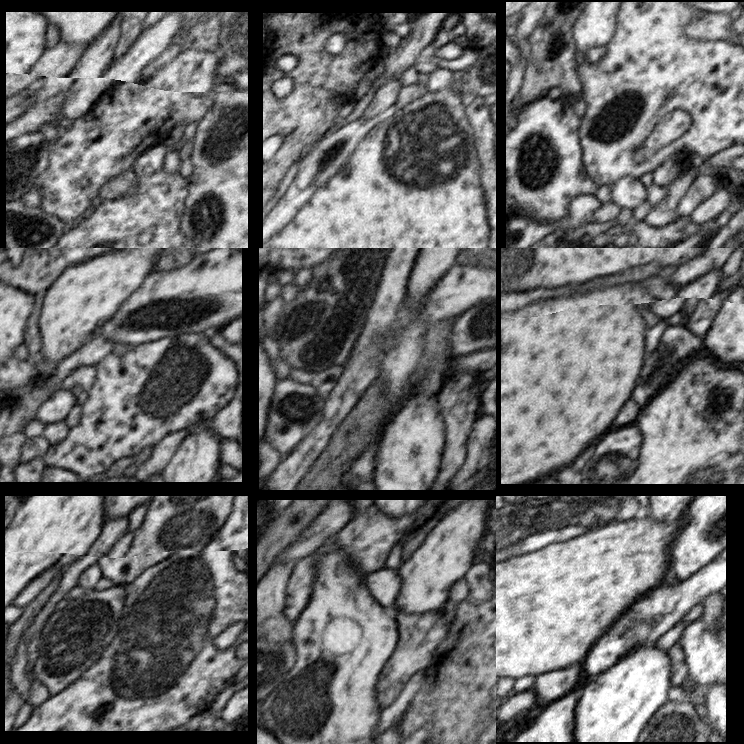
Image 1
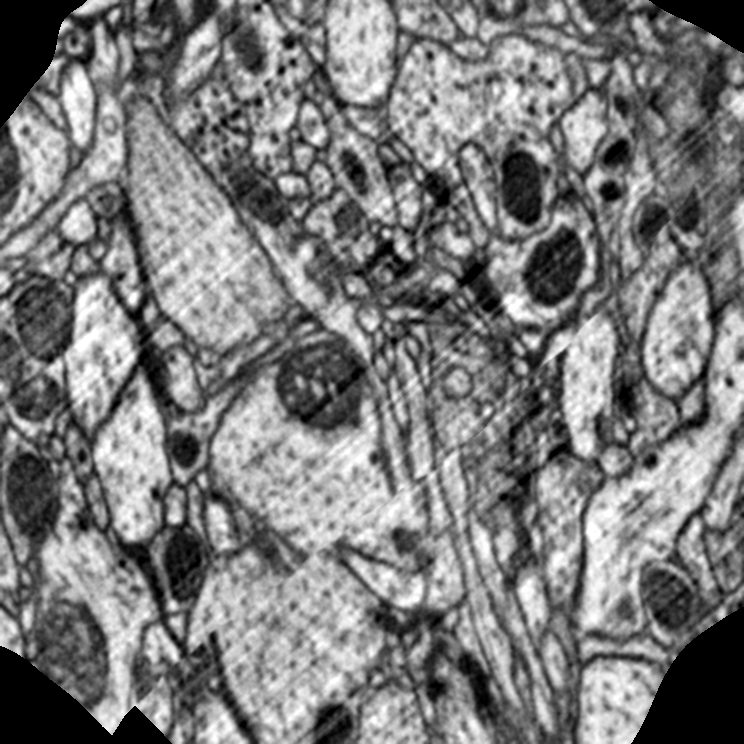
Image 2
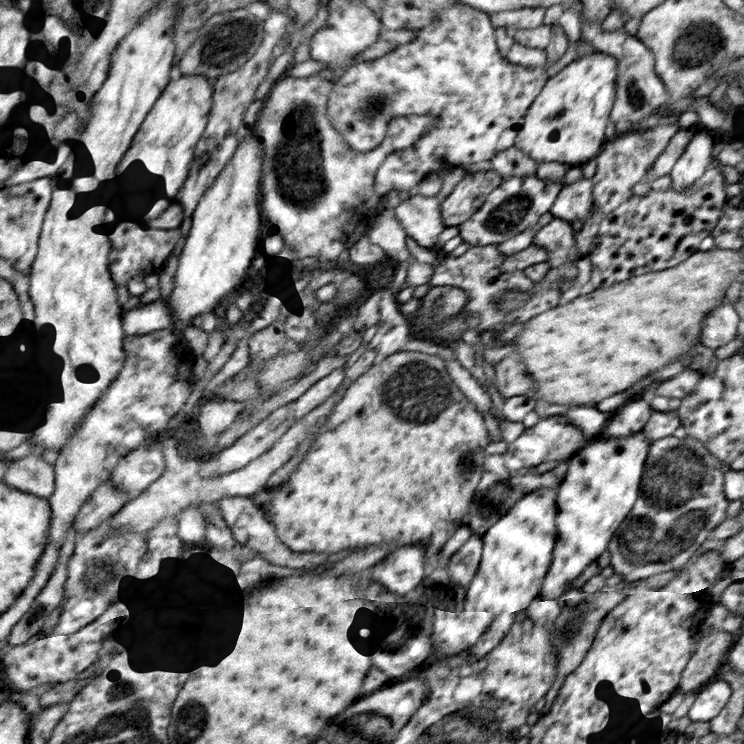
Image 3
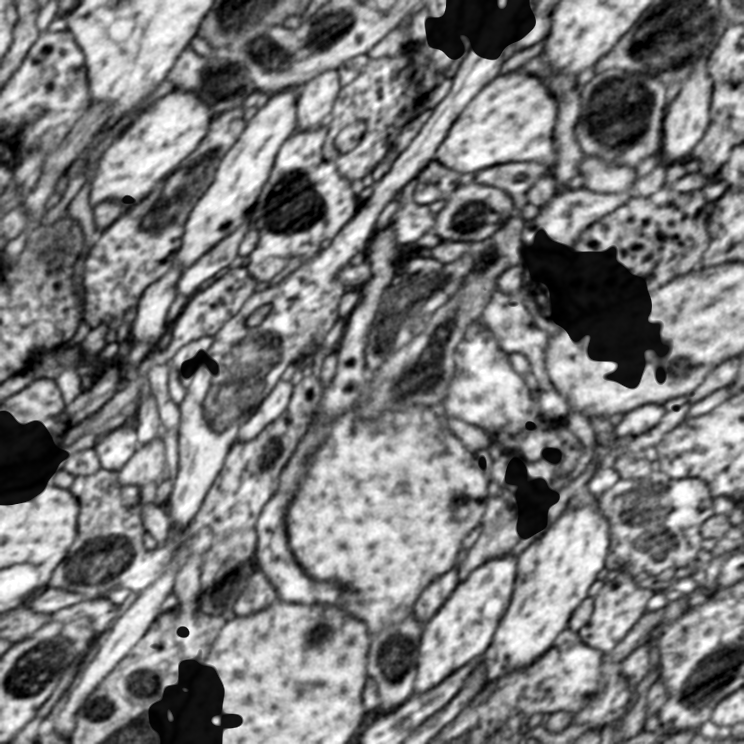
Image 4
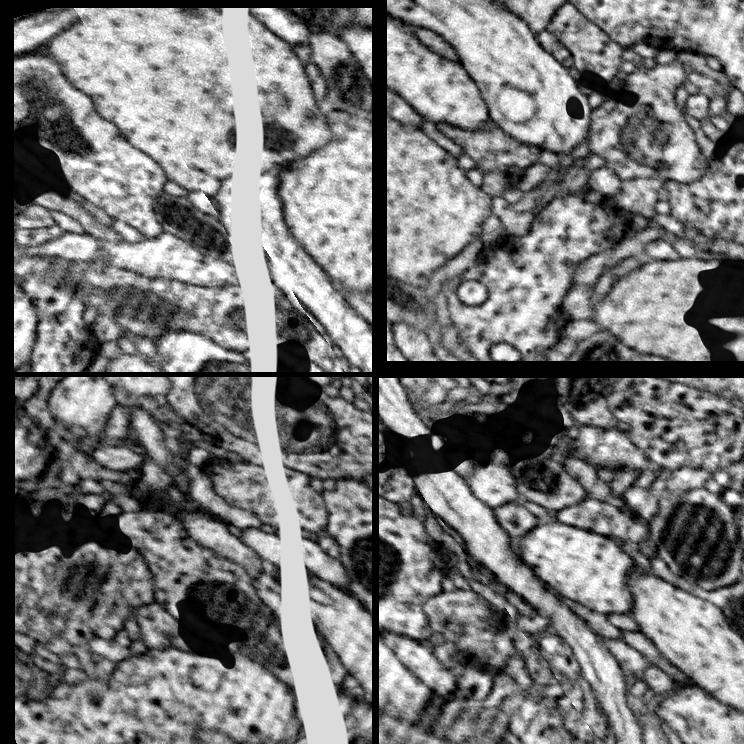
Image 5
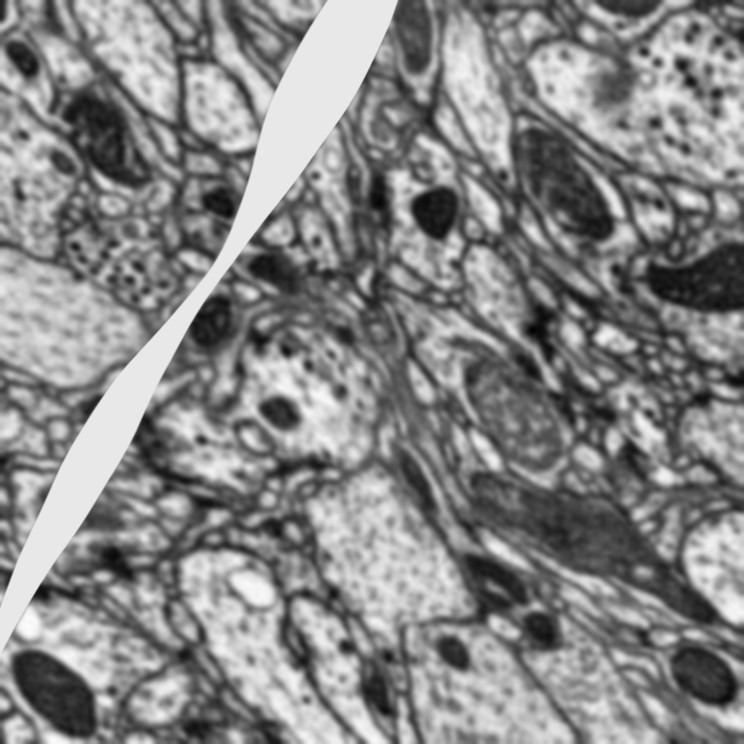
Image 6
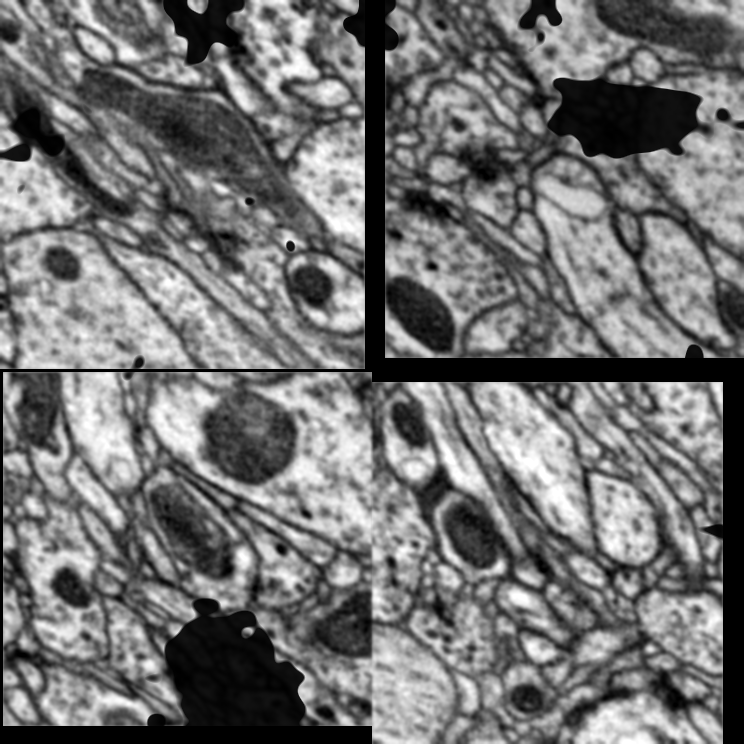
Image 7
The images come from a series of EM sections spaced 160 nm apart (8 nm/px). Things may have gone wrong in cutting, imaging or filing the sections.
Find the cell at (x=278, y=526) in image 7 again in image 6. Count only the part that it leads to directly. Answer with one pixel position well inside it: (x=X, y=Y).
(x=687, y=199)

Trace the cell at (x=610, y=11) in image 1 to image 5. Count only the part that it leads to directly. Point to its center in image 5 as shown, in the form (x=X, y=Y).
(x=425, y=667)

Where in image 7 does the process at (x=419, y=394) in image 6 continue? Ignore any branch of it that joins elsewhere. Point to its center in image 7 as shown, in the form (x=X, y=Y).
(x=19, y=701)

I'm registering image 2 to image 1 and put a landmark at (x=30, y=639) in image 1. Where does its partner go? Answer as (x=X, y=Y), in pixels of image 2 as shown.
(x=68, y=528)

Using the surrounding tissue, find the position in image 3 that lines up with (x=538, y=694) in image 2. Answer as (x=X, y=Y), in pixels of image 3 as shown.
(x=71, y=569)

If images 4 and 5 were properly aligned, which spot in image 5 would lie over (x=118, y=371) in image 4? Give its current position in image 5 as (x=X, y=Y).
(x=121, y=468)

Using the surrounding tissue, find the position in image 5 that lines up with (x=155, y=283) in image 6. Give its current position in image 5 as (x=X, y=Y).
(x=639, y=397)

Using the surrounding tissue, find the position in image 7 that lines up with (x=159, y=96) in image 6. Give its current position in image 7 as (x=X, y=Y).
(x=547, y=492)

